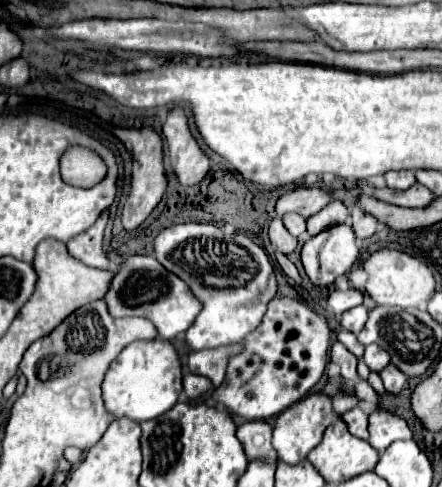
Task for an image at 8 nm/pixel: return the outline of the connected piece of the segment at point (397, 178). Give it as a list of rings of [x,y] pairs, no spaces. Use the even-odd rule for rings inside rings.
[[[398,170],[398,172],[386,172],[384,174],[386,178],[386,186],[392,188],[392,190],[408,190],[416,178],[414,178],[414,172],[412,170]]]

